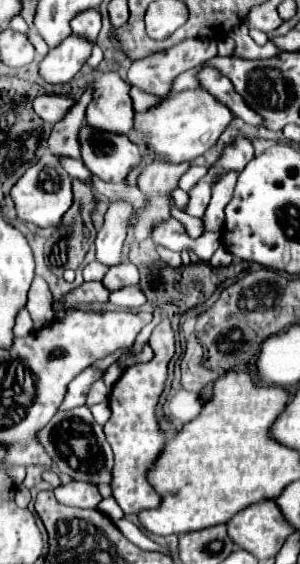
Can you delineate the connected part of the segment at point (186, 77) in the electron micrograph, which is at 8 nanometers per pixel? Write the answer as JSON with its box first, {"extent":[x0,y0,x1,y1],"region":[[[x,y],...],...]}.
{"extent":[172,67,202,91],"region":[[[196,67],[196,69],[190,69],[190,71],[184,71],[180,77],[174,79],[174,85],[172,85],[172,91],[184,91],[184,89],[198,89],[200,87],[200,81],[196,79],[198,73],[200,73],[202,67]]]}

